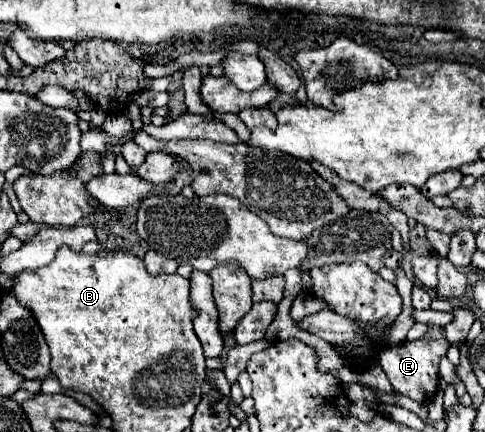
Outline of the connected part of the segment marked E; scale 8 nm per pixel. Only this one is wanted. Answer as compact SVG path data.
M431 326L435 333L414 341L406 341L399 346L385 346L378 355L378 362L387 374L391 386L395 392L401 392L403 396L409 396L417 402L431 402L435 398L437 386L439 386L439 358L445 356L449 343L445 338L444 328Z

